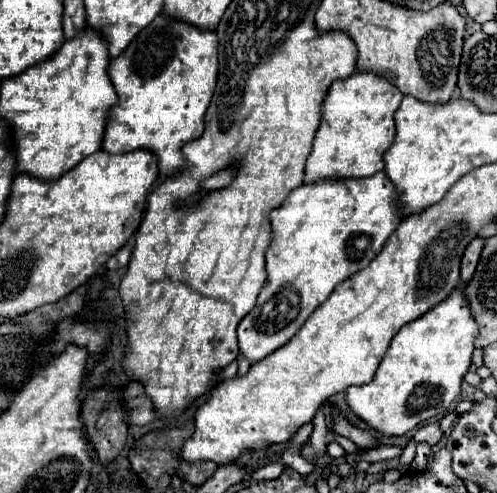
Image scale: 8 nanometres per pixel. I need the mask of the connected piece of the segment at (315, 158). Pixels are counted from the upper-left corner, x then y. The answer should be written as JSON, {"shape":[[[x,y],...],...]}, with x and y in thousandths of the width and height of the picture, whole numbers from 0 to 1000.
{"shape":[[[710,146],[706,158],[674,162],[650,203],[646,256],[634,272],[630,304],[618,320],[614,369],[646,361],[734,361],[775,341],[771,316],[795,284],[795,223],[811,191],[755,154],[755,146]]]}

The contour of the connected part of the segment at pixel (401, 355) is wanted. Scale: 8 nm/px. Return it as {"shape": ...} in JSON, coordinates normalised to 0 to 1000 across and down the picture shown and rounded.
{"shape":[[[920,584],[891,617],[855,633],[851,645],[843,641],[843,649],[815,657],[795,677],[742,779],[698,787],[706,832],[779,884],[811,884],[835,864],[887,844],[928,791],[932,763],[948,742],[960,677],[964,657],[948,641],[940,600],[932,600],[932,584]]]}

